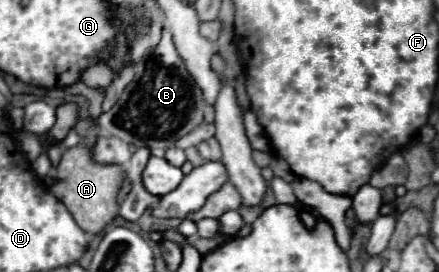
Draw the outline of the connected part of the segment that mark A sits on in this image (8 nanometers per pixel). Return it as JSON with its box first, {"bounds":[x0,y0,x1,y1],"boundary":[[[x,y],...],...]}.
{"bounds":[48,145,122,233],"boundary":[[[76,145],[72,149],[66,149],[60,165],[54,173],[54,183],[48,187],[48,191],[60,199],[78,227],[86,233],[100,233],[118,213],[116,195],[122,185],[122,171],[120,165],[98,165],[90,159],[90,151],[86,151],[86,145]]]}

